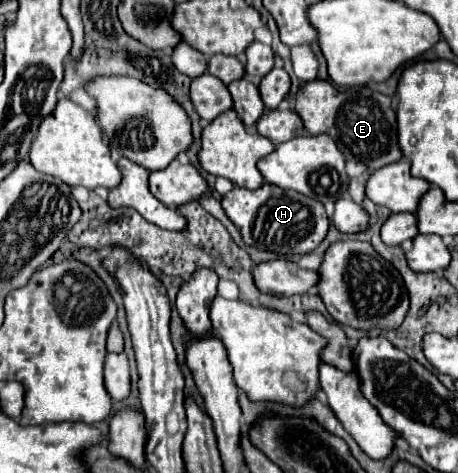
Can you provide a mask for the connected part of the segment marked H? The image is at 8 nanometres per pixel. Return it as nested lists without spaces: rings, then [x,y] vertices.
[[[264,183],[256,191],[234,187],[222,197],[222,209],[240,229],[242,241],[246,245],[252,245],[260,251],[274,251],[278,255],[304,255],[316,249],[328,231],[328,215],[320,201],[270,183]]]

